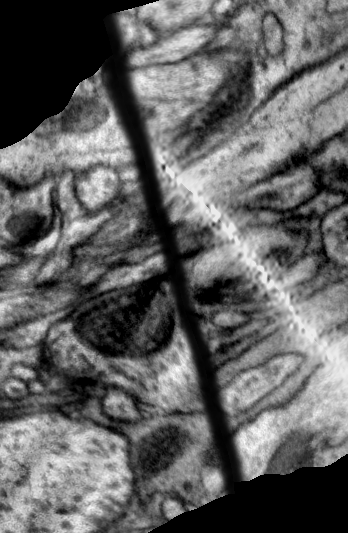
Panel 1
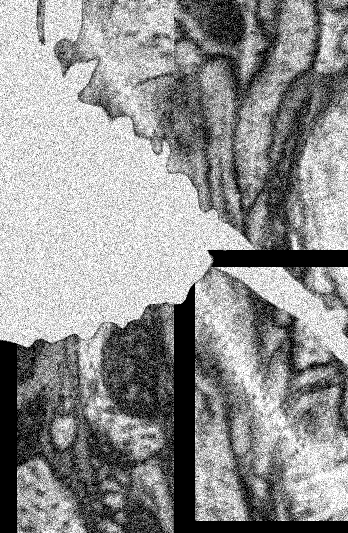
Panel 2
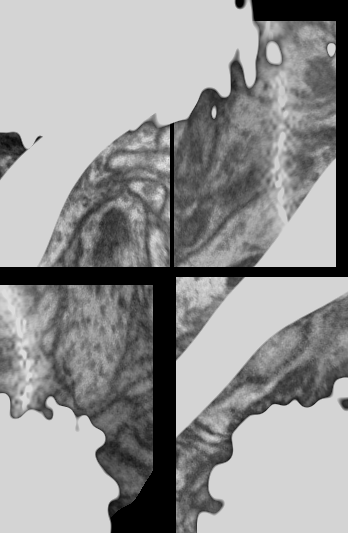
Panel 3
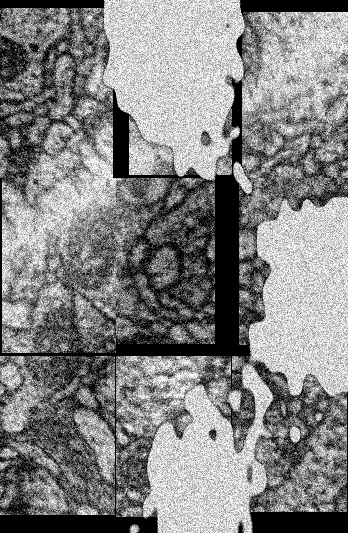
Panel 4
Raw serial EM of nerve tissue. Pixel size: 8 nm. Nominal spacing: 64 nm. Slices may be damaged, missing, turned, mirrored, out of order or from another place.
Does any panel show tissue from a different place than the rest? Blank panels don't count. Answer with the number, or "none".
4

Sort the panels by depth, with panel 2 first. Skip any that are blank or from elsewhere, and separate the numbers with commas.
2, 1, 3

